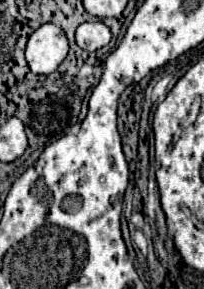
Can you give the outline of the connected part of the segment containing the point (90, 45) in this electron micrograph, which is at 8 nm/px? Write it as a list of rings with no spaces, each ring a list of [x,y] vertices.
[[[85,21],[77,27],[75,41],[85,51],[97,51],[111,41],[111,29],[103,21]]]

